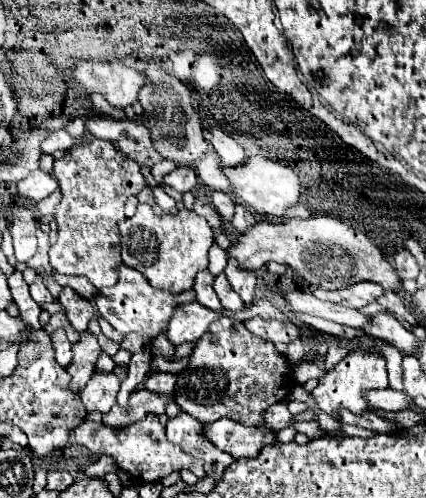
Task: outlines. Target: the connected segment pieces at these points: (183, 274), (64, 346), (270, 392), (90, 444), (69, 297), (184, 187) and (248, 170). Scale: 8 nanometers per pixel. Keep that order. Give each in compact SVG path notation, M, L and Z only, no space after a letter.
M139 204L135 216L119 222L119 234L123 264L139 270L151 286L173 294L193 286L197 272L207 268L207 252L213 244L213 230L207 220L187 208L173 214L155 214L149 204Z
M57 328L57 330L51 334L51 342L53 342L55 358L57 358L59 366L67 368L67 364L71 362L73 352L71 352L71 344L69 344L69 340L67 340L67 336L65 336L65 330L63 330L63 328Z
M219 318L195 344L189 368L177 374L175 402L203 424L233 418L245 426L263 426L263 410L281 402L293 388L293 368L271 342L247 332L241 322Z
M155 414L145 416L143 422L133 422L131 426L127 426L122 431L115 430L102 423L82 421L73 431L72 438L76 443L86 447L98 456L104 454L113 456L121 470L125 470L133 478L141 478L143 482L159 482L165 476L169 476L171 472L181 470L181 468L189 468L199 478L205 476L203 462L189 456L189 454L185 454L179 446L173 446L167 440L163 428L165 426L159 422L159 418Z
M65 286L61 296L59 296L59 302L67 308L67 318L71 322L71 326L79 332L85 332L87 330L87 324L89 320L95 316L95 308L89 300L83 300L73 288Z
M181 166L181 168L175 168L173 172L169 172L165 176L167 184L177 190L177 192L187 192L187 190L193 190L195 184L197 184L197 176L193 172L193 168L187 168L187 166Z
M257 156L257 160L247 158L247 162L241 166L223 166L221 170L227 176L227 180L231 182L231 192L237 198L241 198L243 204L257 214L279 218L279 216L283 216L285 208L295 206L299 202L301 180L293 172L293 168L285 162L277 162L277 160L271 160L267 156Z

